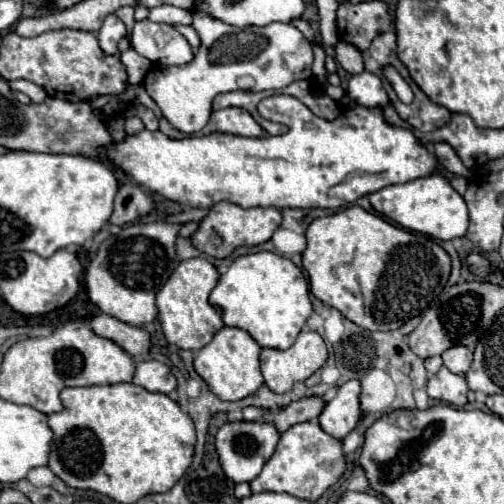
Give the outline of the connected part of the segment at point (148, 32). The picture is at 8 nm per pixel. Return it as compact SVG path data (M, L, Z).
M149 19L137 21L131 32L131 45L143 57L158 65L185 65L193 59L187 39L175 27L153 23Z

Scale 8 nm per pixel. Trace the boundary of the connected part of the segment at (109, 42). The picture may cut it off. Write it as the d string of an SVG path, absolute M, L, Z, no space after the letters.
M107 15L103 21L103 27L97 31L99 45L107 55L117 55L117 43L125 35L127 35L127 27L117 15Z

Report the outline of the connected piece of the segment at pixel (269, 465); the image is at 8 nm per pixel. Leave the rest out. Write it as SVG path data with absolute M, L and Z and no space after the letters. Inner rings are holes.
M305 421L281 433L275 453L263 465L263 471L249 485L253 493L283 491L297 499L317 501L327 491L327 487L331 487L339 479L343 471L345 471L345 457L343 457L339 439L325 435L325 431L321 431L317 421Z

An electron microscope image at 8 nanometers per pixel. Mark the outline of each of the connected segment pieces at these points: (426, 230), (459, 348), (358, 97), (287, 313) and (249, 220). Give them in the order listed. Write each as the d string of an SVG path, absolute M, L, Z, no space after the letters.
M435 173L401 183L401 185L383 187L383 189L371 193L369 201L371 201L371 207L379 215L399 223L403 229L417 231L417 233L423 233L423 235L429 235L429 237L441 239L441 241L463 237L467 231L467 225L469 225L469 213L467 213L463 197L451 187L451 183L447 179L443 179L441 175L435 175Z
M455 345L455 347L449 347L447 351L443 351L443 365L451 371L451 373L467 373L467 369L471 367L471 361L473 361L473 353L465 347L465 345Z
M363 71L363 73L353 75L349 79L347 95L357 105L363 105L363 107L369 107L369 109L389 105L389 99L387 99L387 93L383 89L381 79L377 75L373 75L373 73L369 73L369 71Z
M267 251L237 257L227 273L219 277L219 283L211 291L209 303L221 311L227 327L239 327L261 347L273 349L289 349L313 313L309 285L303 273L293 265L293 261Z
M215 203L209 207L209 213L199 221L197 231L191 237L191 243L217 259L229 257L237 247L257 247L265 241L271 239L273 231L281 225L281 213L273 207L251 207L251 209L243 209L239 205L233 203Z

